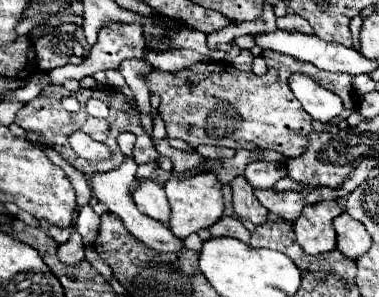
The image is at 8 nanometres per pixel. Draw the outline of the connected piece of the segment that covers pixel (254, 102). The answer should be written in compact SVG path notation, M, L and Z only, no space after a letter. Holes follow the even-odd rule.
M263 52L267 62L267 72L257 76L253 72L241 72L229 62L197 62L179 72L163 72L151 70L145 76L151 94L161 98L159 114L165 122L169 138L181 138L191 148L199 144L225 146L233 150L255 150L255 148L271 148L283 156L299 156L305 148L305 136L313 130L329 130L333 124L345 120L351 112L359 112L359 96L355 94L349 74L331 74L319 70L309 62L299 62L297 58ZM301 72L315 78L323 88L337 94L345 110L337 116L337 120L329 124L321 124L313 120L301 106L301 102L293 96L289 88L289 76Z

